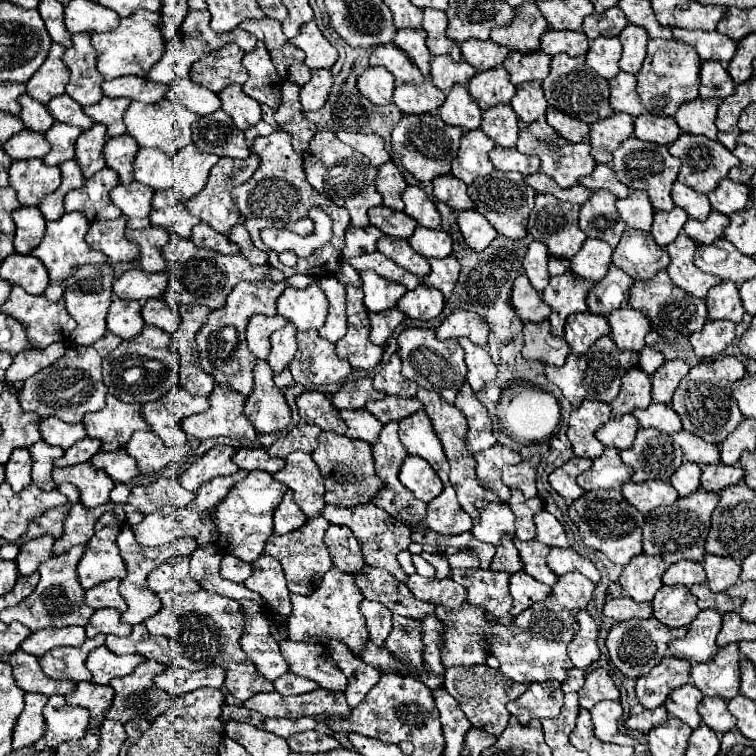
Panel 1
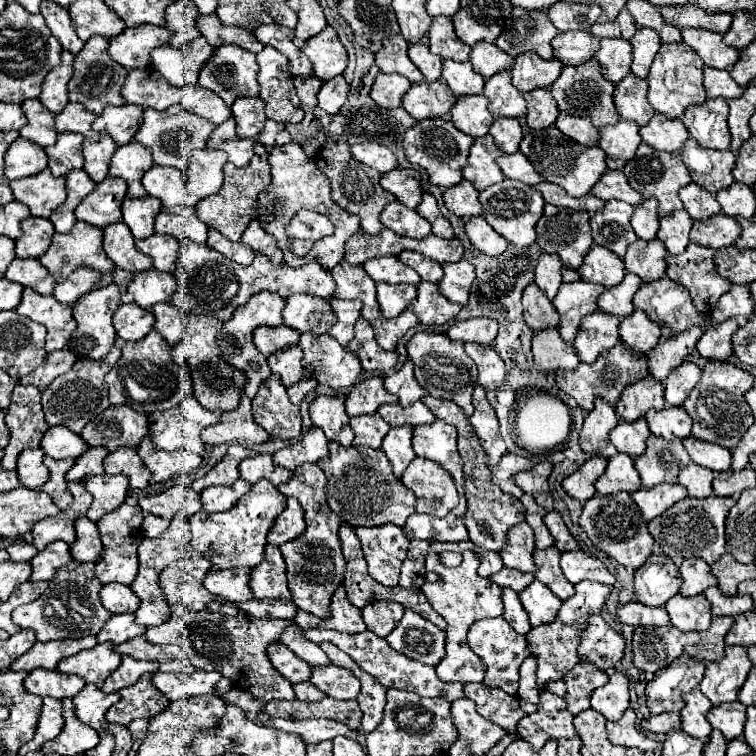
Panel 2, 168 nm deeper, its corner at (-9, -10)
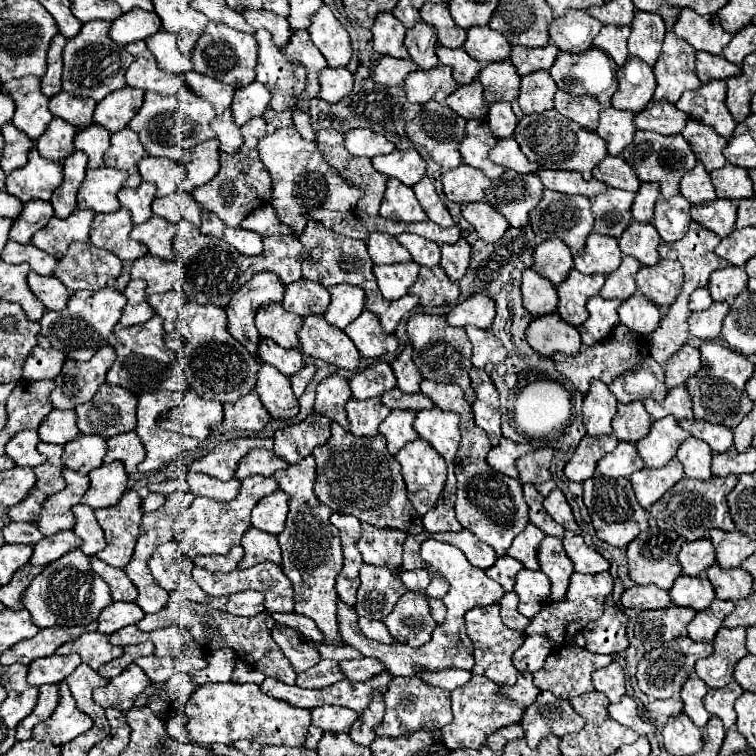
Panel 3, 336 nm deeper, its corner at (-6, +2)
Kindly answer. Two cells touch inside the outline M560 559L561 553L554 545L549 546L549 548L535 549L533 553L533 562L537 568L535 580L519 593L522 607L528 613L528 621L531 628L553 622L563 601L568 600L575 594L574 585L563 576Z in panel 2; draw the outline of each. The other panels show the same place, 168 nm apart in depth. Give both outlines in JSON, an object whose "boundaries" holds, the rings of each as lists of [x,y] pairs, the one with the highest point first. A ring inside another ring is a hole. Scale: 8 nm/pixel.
{"boundaries":[[[[554,545],[535,549],[533,553],[533,562],[537,568],[535,579],[548,586],[559,600],[565,601],[574,596],[575,589],[574,585],[563,576],[560,559],[561,553]]],[[[537,579],[521,590],[519,597],[522,607],[528,613],[531,628],[553,622],[563,604],[548,586]]]]}

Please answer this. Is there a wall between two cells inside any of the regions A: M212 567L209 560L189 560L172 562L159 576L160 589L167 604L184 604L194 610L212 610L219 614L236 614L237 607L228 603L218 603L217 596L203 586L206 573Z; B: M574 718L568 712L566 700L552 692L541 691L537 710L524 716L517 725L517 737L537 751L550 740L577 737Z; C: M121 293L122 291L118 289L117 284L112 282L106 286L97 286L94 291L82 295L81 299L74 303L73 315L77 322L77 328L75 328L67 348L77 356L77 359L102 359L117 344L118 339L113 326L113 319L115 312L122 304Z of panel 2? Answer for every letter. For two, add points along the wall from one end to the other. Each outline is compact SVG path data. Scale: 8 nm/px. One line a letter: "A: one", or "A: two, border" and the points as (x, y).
A: one
B: one
C: one

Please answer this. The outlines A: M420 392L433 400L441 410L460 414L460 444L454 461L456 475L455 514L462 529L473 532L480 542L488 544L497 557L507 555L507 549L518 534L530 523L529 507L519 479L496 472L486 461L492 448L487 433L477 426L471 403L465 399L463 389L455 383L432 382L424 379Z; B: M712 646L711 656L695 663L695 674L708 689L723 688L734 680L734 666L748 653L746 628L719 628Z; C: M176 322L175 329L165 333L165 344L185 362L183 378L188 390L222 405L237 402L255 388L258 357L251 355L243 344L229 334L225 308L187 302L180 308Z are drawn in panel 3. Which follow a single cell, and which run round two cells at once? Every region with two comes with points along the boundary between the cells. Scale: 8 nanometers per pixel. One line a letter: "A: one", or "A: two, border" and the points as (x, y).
A: one
B: one
C: one

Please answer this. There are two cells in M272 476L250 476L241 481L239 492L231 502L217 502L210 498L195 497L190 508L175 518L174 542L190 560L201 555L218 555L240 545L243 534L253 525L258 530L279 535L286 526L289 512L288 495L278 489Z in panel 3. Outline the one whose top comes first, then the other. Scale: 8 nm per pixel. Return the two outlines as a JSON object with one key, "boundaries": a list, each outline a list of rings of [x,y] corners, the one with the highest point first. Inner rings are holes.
{"boundaries":[[[[250,476],[241,481],[239,492],[231,502],[217,502],[210,498],[195,497],[190,508],[175,518],[173,524],[174,542],[178,544],[184,556],[190,560],[201,555],[218,555],[230,551],[234,545],[240,545],[243,534],[251,527],[252,511],[257,502],[276,492],[279,488],[272,476]]],[[[277,489],[257,502],[252,511],[251,525],[269,534],[279,535],[285,529],[288,512],[288,495]]]]}

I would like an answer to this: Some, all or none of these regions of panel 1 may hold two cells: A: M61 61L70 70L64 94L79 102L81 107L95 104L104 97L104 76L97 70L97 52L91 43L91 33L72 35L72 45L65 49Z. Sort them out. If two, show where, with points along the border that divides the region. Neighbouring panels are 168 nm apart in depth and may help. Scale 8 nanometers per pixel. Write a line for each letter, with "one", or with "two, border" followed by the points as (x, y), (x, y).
A: one

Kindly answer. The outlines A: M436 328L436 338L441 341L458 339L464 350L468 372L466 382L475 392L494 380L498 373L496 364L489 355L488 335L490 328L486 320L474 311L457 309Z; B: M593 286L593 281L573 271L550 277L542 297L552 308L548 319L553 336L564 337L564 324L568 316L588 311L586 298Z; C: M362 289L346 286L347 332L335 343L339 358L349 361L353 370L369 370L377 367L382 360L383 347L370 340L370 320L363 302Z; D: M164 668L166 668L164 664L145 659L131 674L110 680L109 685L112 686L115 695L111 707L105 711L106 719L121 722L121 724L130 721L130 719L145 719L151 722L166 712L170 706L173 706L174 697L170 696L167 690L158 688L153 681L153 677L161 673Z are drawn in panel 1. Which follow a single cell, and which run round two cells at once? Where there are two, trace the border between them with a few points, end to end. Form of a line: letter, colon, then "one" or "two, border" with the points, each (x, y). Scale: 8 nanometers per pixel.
A: two, border (458, 339), (461, 336), (466, 336), (473, 342), (485, 345)
B: one
C: one
D: one

